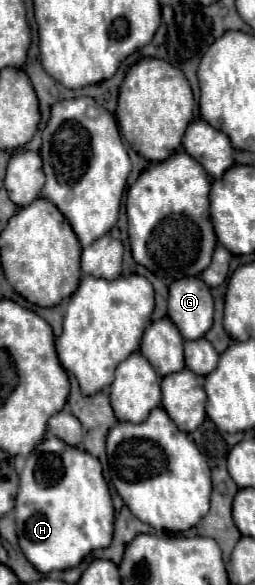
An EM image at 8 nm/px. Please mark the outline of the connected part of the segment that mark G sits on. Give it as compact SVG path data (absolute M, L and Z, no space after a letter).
M185 277L169 287L169 319L187 341L199 339L213 325L213 297L199 277Z

